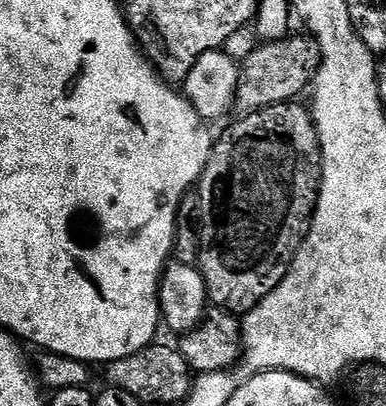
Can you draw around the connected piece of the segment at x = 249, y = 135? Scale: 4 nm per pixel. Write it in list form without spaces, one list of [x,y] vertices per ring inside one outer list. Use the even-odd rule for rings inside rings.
[[[290,101],[264,107],[258,111],[242,114],[238,123],[233,123],[214,142],[213,151],[209,154],[209,160],[204,173],[199,180],[199,192],[201,204],[199,210],[199,236],[200,251],[196,266],[199,268],[203,281],[207,285],[209,302],[214,307],[222,307],[225,311],[231,311],[238,317],[244,317],[267,293],[271,293],[289,276],[289,267],[294,257],[299,253],[303,241],[309,236],[309,230],[313,224],[313,214],[317,208],[317,193],[321,189],[321,146],[317,136],[317,126],[313,124],[313,117],[308,106],[300,107],[300,102]]]

